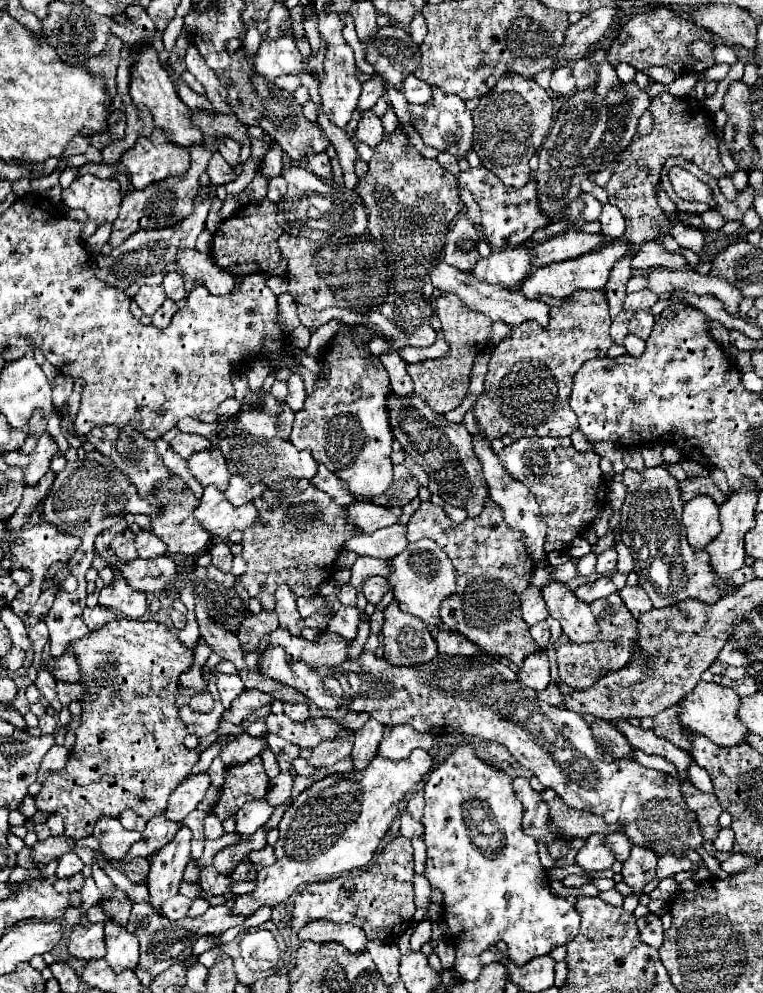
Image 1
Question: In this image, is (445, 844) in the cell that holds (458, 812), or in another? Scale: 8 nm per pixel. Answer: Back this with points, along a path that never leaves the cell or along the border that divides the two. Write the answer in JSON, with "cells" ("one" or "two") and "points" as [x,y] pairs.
{"cells":"one","points":[[452,824]]}

